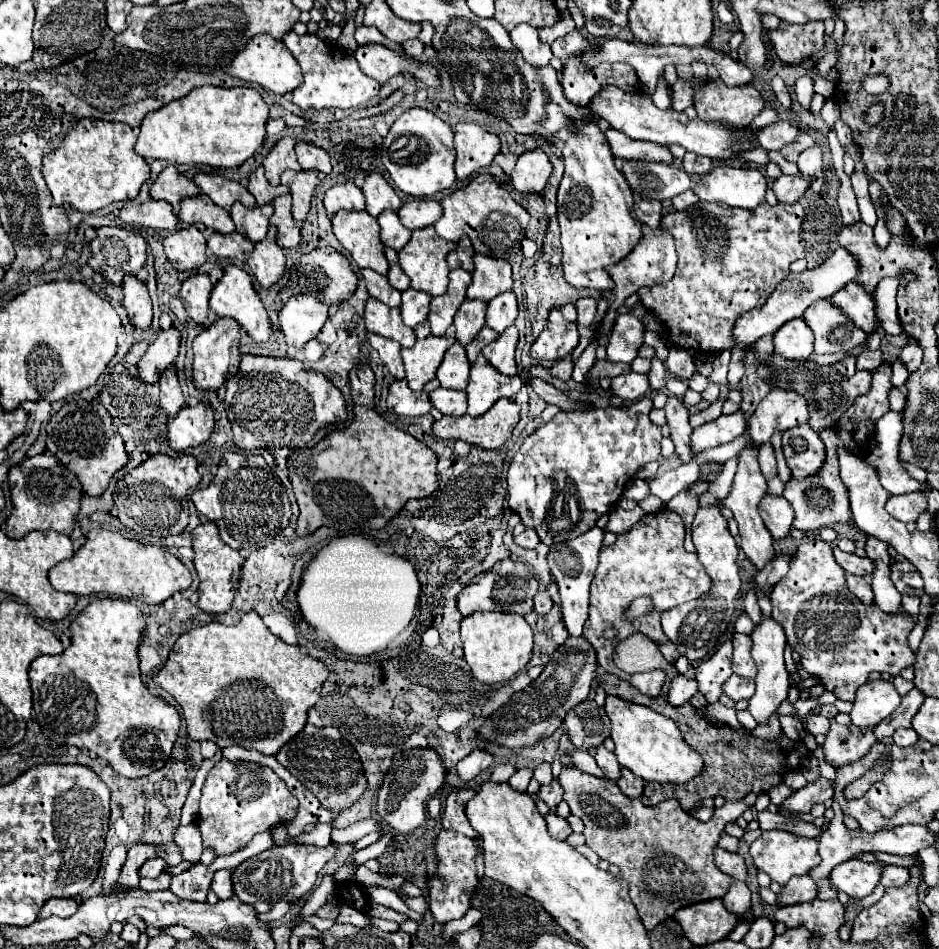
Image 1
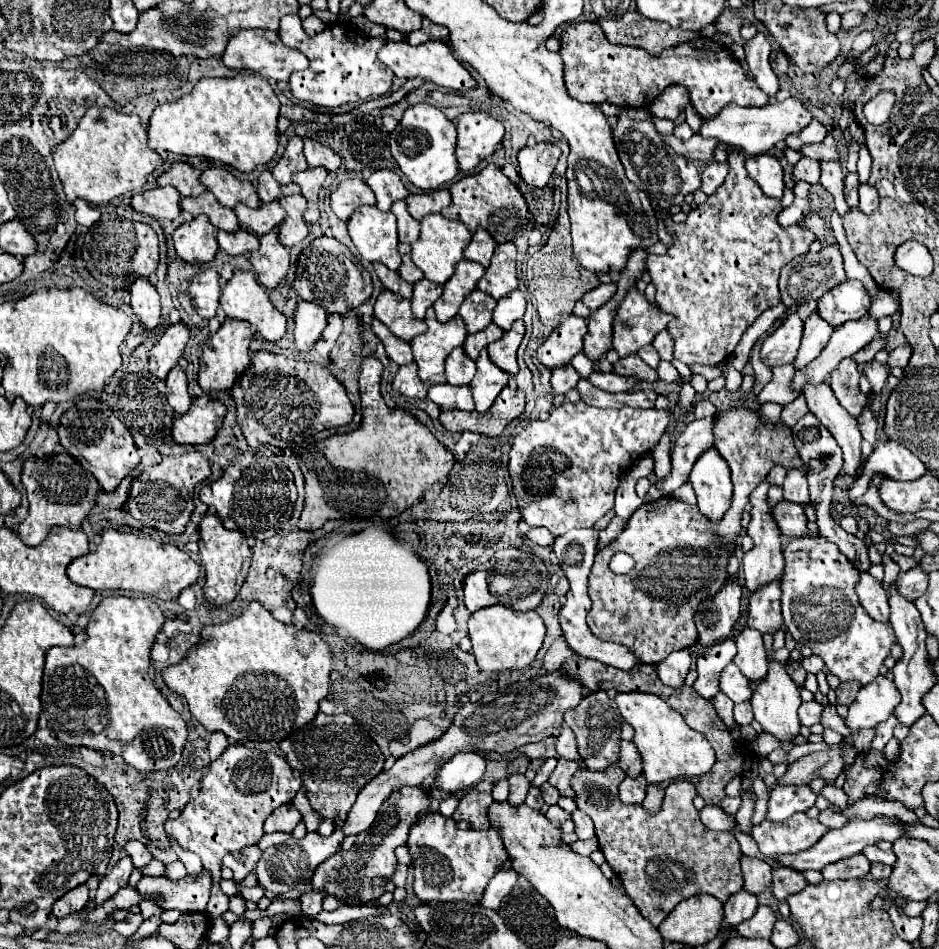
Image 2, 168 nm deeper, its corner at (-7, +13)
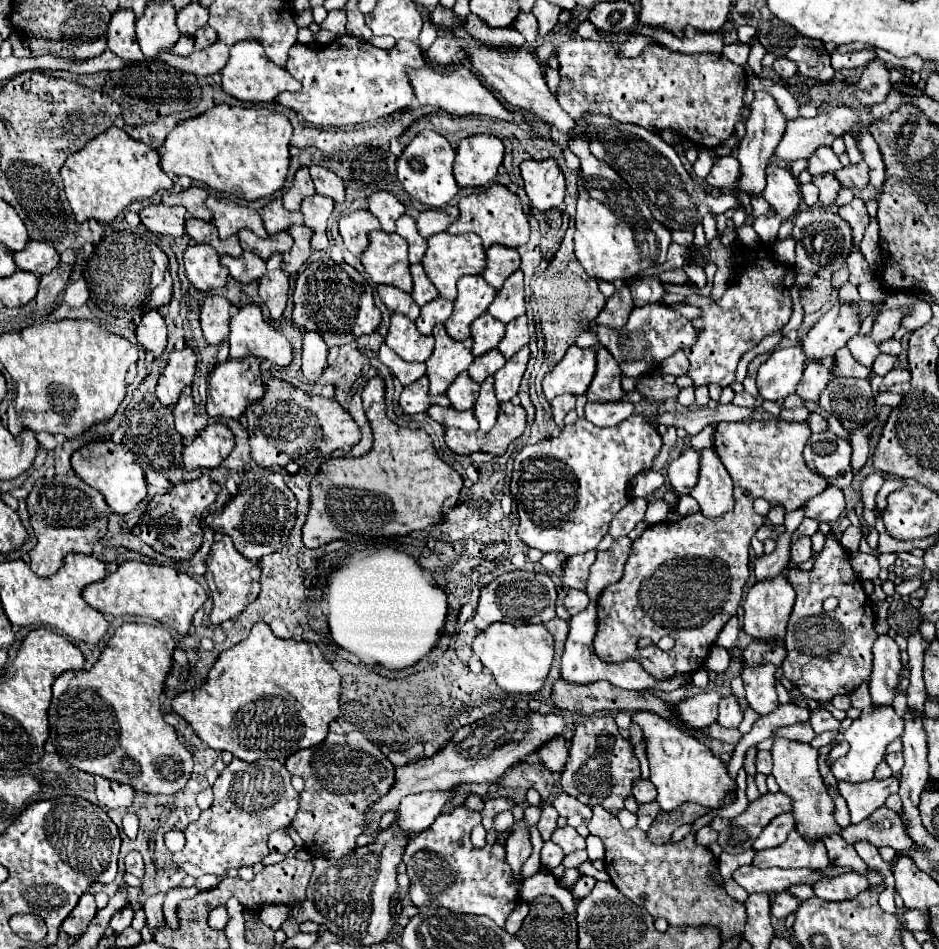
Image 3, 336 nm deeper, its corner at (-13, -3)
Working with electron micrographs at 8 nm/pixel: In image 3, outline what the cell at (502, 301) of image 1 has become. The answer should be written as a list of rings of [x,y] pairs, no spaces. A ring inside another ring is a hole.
[[[517,316],[507,324],[507,332],[503,340],[499,342],[501,354],[509,360],[513,354],[517,354],[525,344],[529,342],[529,330],[527,330],[527,316]]]

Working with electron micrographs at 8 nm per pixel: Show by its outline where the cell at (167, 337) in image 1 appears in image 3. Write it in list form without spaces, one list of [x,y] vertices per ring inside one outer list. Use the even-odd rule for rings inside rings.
[[[191,348],[173,350],[169,362],[157,382],[157,398],[163,406],[173,406],[185,386],[193,382],[195,374],[195,352]]]

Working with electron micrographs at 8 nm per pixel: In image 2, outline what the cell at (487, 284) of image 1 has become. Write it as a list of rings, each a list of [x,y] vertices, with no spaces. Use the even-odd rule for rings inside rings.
[[[505,242],[499,244],[491,266],[487,268],[485,276],[479,280],[477,288],[487,292],[489,296],[493,296],[495,300],[507,296],[509,292],[517,290],[517,278],[515,278],[515,244],[513,242]]]

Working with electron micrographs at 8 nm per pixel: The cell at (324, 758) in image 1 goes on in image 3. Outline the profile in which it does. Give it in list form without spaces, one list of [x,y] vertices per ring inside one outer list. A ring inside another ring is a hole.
[[[329,732],[321,744],[291,754],[285,762],[285,768],[291,774],[297,774],[305,780],[305,790],[301,792],[301,804],[291,826],[303,838],[305,846],[309,848],[307,852],[323,856],[323,858],[341,858],[353,852],[355,840],[363,832],[363,812],[369,808],[371,802],[375,802],[385,792],[389,792],[389,788],[393,786],[393,776],[395,776],[393,764],[361,732],[351,732],[343,736]]]

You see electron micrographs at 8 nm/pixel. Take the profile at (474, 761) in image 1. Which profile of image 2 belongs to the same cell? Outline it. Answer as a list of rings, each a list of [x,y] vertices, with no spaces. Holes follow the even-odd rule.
[[[461,752],[449,758],[433,778],[433,786],[445,794],[463,792],[477,784],[485,772],[485,758],[477,752]]]

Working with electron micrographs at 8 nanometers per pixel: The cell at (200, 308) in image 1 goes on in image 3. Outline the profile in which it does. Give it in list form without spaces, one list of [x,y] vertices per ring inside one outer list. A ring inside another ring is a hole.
[[[207,296],[201,306],[201,328],[209,344],[221,344],[229,334],[229,300],[225,296]]]

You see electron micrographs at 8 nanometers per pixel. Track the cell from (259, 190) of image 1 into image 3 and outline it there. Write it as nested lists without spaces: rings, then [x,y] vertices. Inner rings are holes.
[[[279,198],[271,200],[263,210],[261,218],[265,222],[265,228],[269,234],[275,234],[279,230],[287,230],[291,224],[303,224],[301,212],[289,212],[283,208],[283,202]]]

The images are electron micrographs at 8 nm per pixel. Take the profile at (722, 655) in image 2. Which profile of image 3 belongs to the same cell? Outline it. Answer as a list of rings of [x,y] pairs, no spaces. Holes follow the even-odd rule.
[[[715,690],[695,694],[695,696],[689,696],[683,704],[677,704],[675,712],[683,720],[683,724],[687,724],[689,728],[703,730],[717,720],[719,700],[721,700],[721,694]]]

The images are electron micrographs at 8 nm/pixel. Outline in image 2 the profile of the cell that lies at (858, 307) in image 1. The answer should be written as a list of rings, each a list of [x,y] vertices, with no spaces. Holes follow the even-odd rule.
[[[845,280],[837,288],[831,288],[817,302],[817,314],[831,326],[845,324],[849,320],[859,320],[863,312],[871,306],[871,298],[859,280]]]

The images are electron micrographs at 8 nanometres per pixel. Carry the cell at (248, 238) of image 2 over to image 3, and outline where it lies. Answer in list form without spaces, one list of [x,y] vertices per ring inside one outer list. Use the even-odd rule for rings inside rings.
[[[243,252],[237,258],[221,256],[221,264],[227,266],[229,274],[241,284],[259,280],[265,274],[265,262],[259,256],[253,256],[253,252]]]

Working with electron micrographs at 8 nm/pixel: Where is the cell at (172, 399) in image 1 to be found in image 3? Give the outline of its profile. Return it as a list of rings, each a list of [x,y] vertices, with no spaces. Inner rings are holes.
[[[183,392],[179,396],[179,402],[173,408],[173,416],[175,416],[175,428],[177,428],[177,432],[183,436],[183,442],[189,444],[197,436],[197,430],[193,426],[195,406],[193,406],[193,398],[191,398],[189,392]]]

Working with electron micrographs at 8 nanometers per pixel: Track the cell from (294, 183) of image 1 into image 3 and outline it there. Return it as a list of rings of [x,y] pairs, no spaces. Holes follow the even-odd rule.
[[[313,194],[307,196],[301,202],[301,212],[305,214],[305,224],[313,228],[315,232],[325,232],[327,230],[327,220],[335,208],[335,202],[329,200],[329,196]]]

